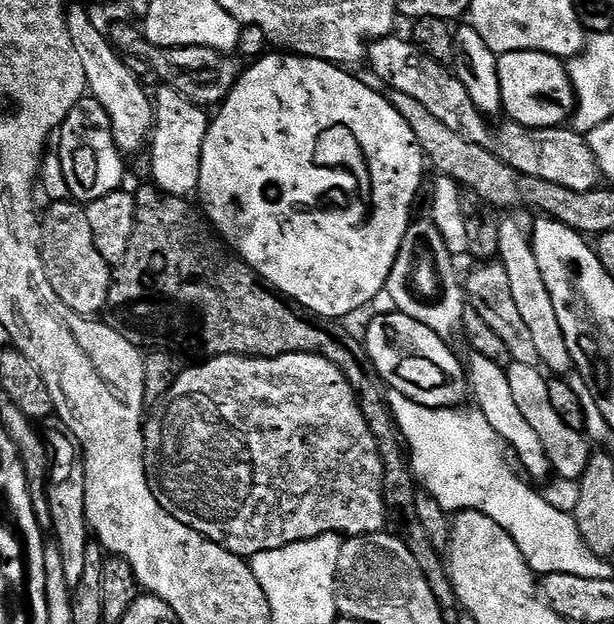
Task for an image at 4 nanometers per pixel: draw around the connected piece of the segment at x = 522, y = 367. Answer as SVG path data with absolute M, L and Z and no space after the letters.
M513 361L511 365L507 366L507 371L510 379L510 392L514 395L518 407L522 411L522 416L526 418L526 423L530 423L530 427L534 427L538 439L542 439L542 447L546 450L546 459L550 459L553 474L557 478L560 476L564 481L579 482L588 466L590 456L588 441L583 437L585 434L581 430L566 427L566 423L562 423L558 411L554 411L548 390L549 378L539 368L526 367L526 363L517 361Z

